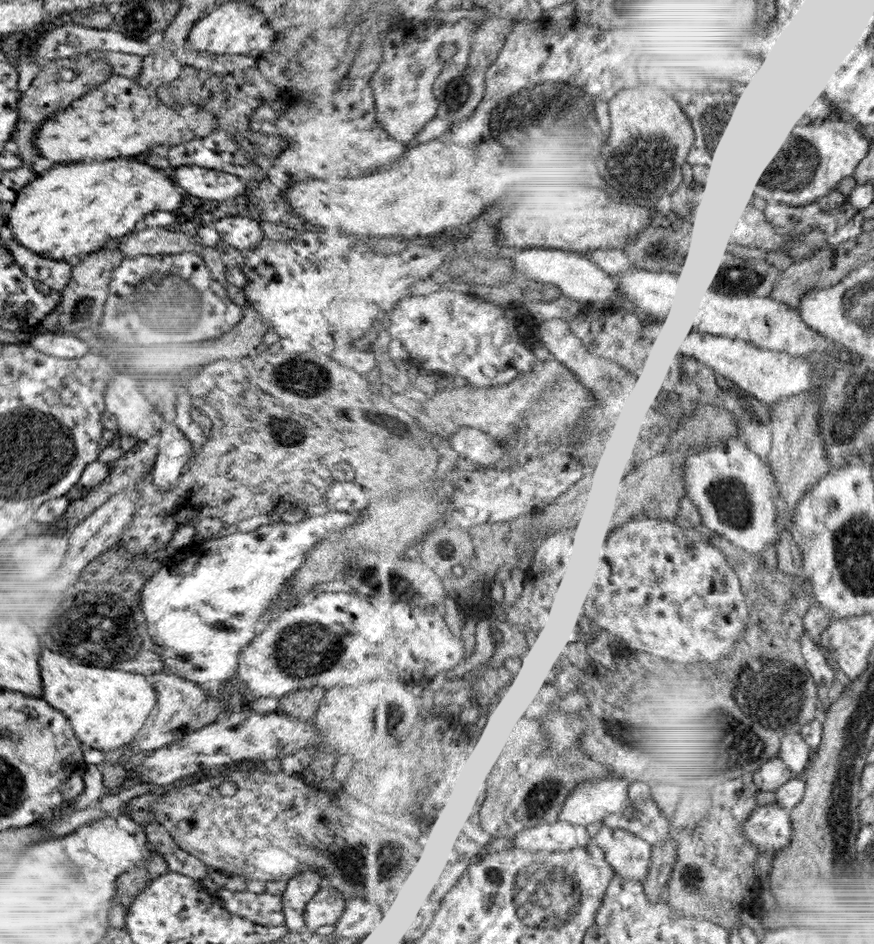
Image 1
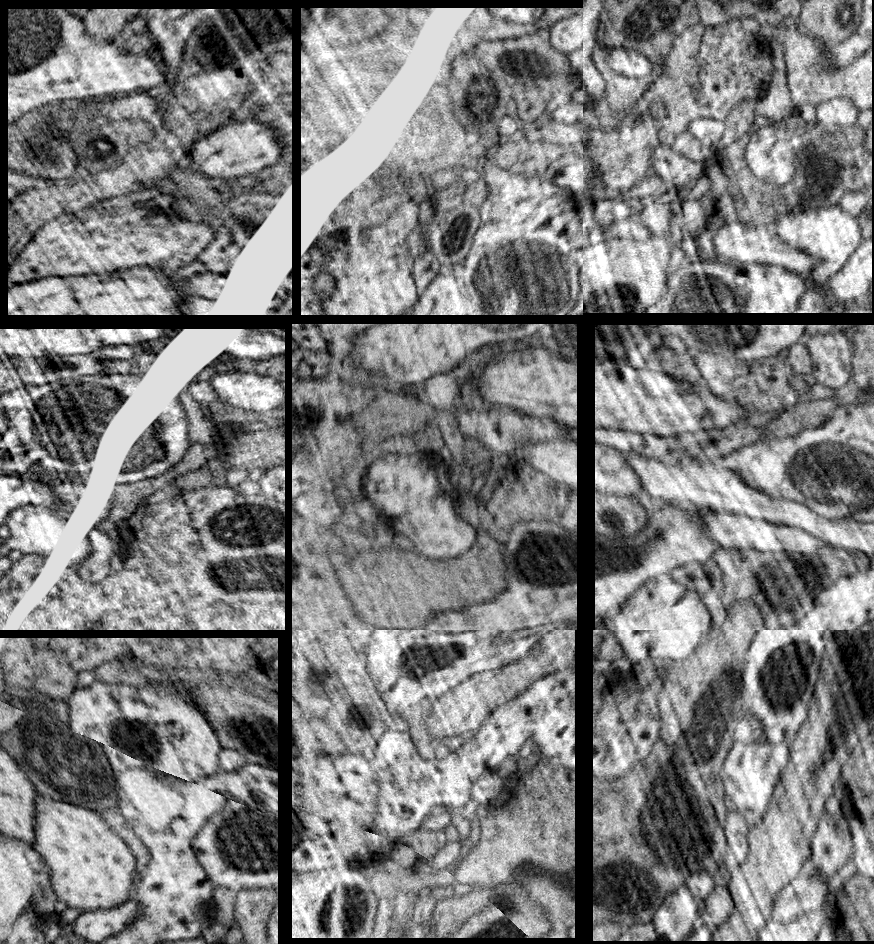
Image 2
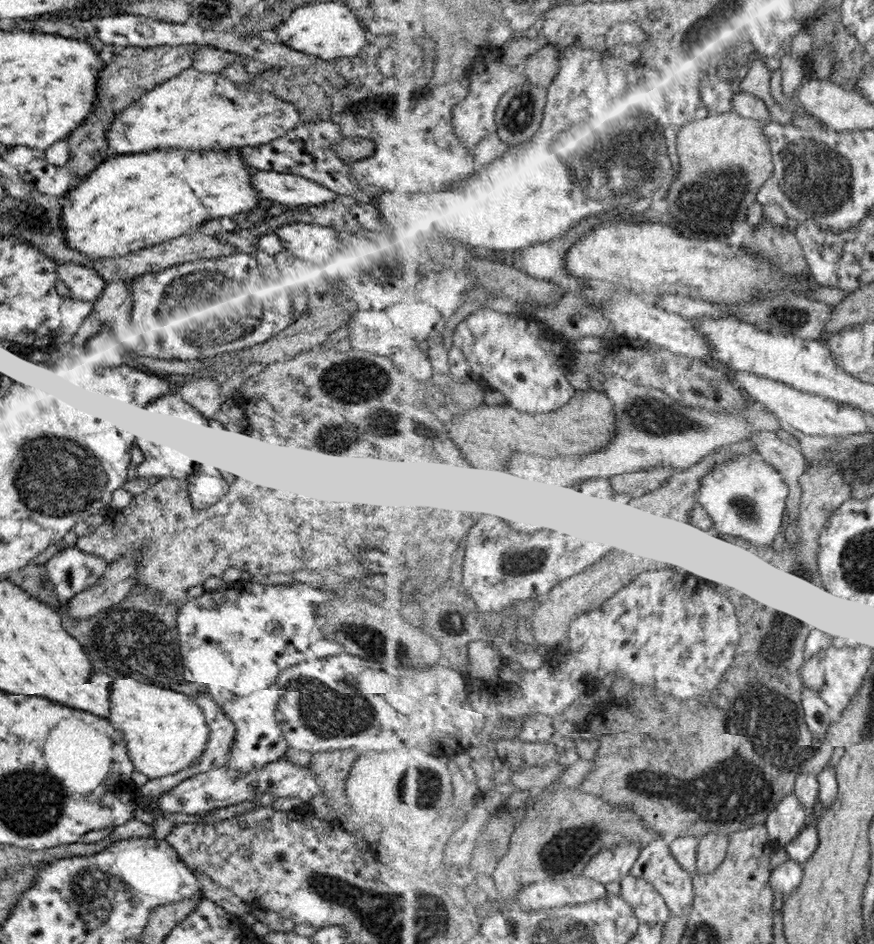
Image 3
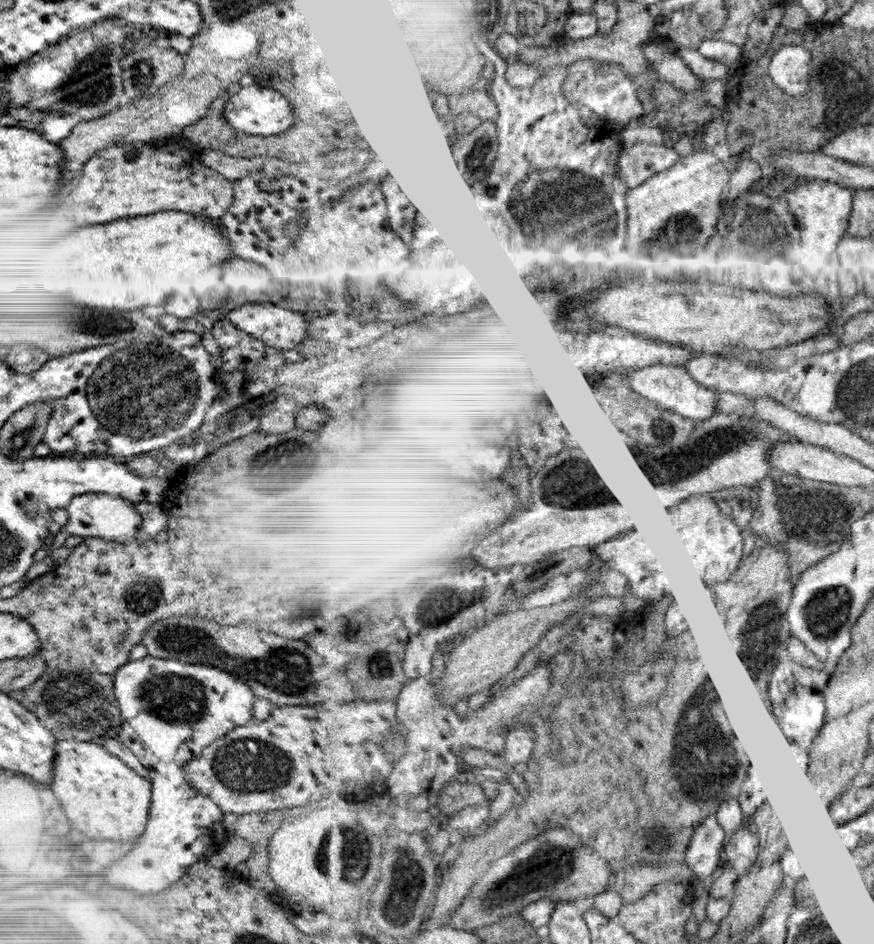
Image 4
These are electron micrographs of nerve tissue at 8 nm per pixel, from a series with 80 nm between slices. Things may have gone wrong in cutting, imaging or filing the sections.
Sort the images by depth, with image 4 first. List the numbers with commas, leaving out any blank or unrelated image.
4, 2, 3, 1

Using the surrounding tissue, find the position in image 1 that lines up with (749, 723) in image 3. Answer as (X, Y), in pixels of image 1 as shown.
(756, 685)

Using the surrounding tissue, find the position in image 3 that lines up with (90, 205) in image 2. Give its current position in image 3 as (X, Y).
(204, 61)

